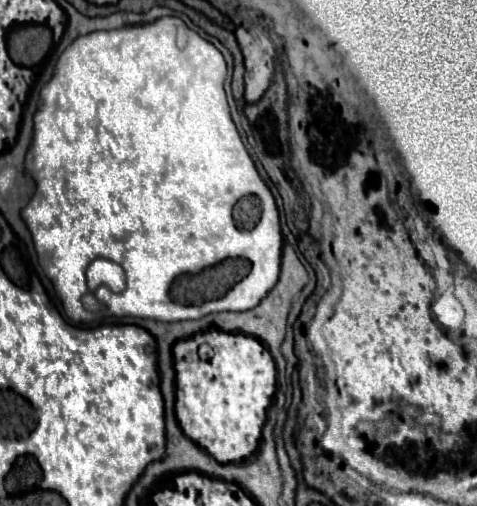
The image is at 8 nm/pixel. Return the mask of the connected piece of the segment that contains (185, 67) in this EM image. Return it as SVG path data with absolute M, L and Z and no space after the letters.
M162 16L148 24L134 24L134 26L122 26L122 28L106 30L106 32L92 32L92 34L76 38L60 54L50 82L40 90L40 106L34 112L34 136L26 154L26 172L32 176L36 190L28 206L20 212L20 216L32 234L38 262L44 274L48 276L48 280L52 282L54 292L58 294L64 306L64 312L70 320L80 324L80 322L86 322L88 318L86 316L88 310L84 308L84 302L82 302L82 298L88 294L88 284L84 276L86 276L86 268L96 258L108 258L120 264L126 272L124 292L120 294L114 294L108 290L94 292L96 300L108 306L108 314L120 316L120 318L134 316L134 318L150 318L160 320L160 322L176 322L176 320L198 320L206 314L224 312L224 310L246 312L258 306L260 300L278 282L280 254L282 254L282 232L280 232L278 208L276 208L272 192L268 190L258 170L254 168L254 162L248 150L244 148L242 138L232 122L230 108L226 102L226 92L224 92L224 80L226 80L226 60L222 52L212 42L204 40L198 32L190 30L178 16Z

